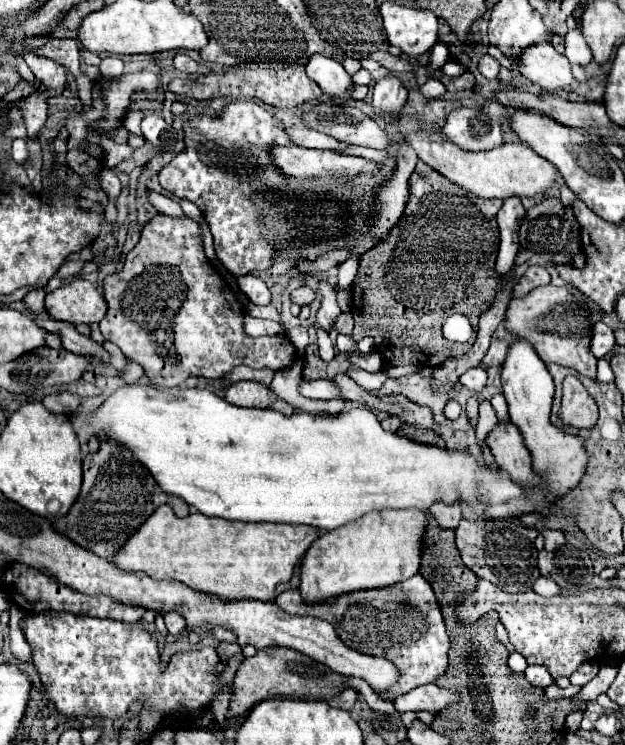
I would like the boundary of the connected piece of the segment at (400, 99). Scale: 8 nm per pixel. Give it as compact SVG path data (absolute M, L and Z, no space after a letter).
M384 78L374 84L372 108L376 114L398 114L408 98L408 90L398 78Z

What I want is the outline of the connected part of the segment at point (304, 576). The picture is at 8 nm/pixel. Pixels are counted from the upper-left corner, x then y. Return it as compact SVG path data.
M374 510L362 518L322 534L306 552L300 568L300 594L304 602L322 602L326 598L394 586L402 580L408 580L418 572L418 544L422 540L422 528L426 528L426 514L422 510Z

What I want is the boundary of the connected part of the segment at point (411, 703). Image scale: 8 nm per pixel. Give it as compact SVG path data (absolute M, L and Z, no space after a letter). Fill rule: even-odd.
M424 684L424 686L410 690L408 694L398 696L394 700L394 706L398 712L426 710L430 714L438 714L444 708L448 708L450 704L456 704L458 700L460 700L460 694L456 690L442 688L438 684Z

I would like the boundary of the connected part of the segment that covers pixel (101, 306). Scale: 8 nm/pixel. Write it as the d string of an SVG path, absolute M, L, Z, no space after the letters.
M82 276L72 278L68 284L56 288L46 296L46 312L70 324L92 324L106 316L106 300L98 294L96 286Z

